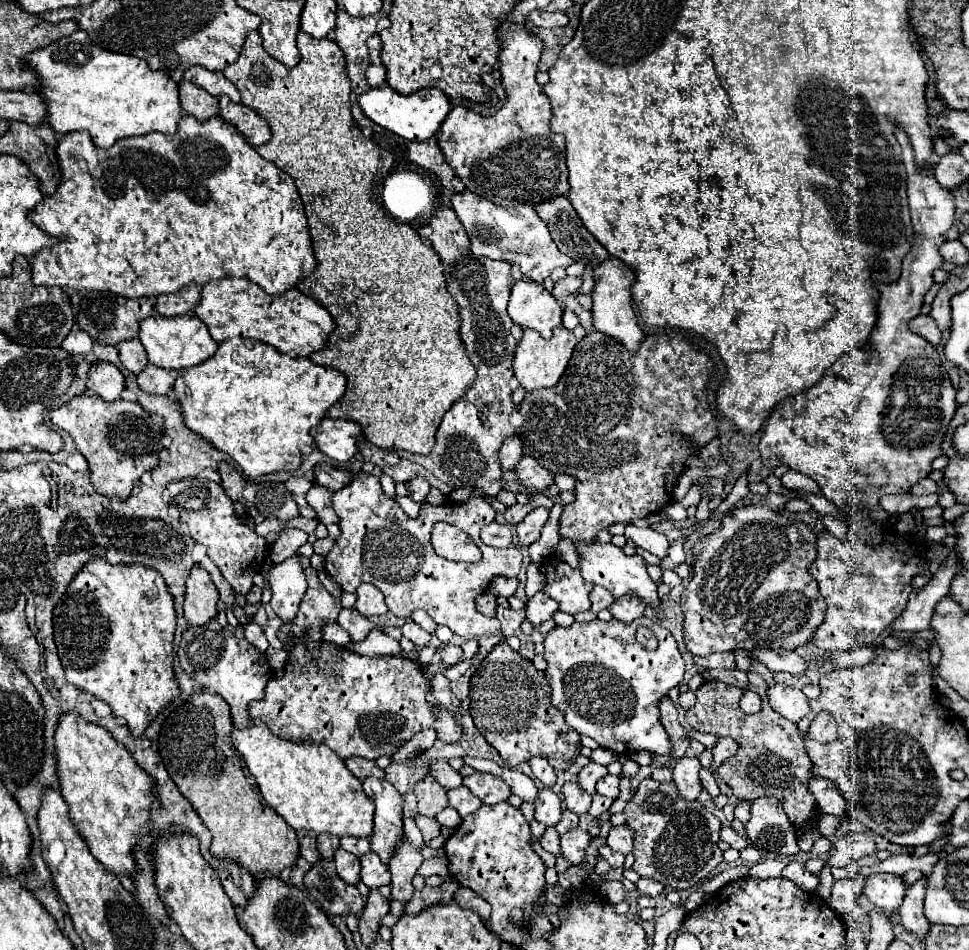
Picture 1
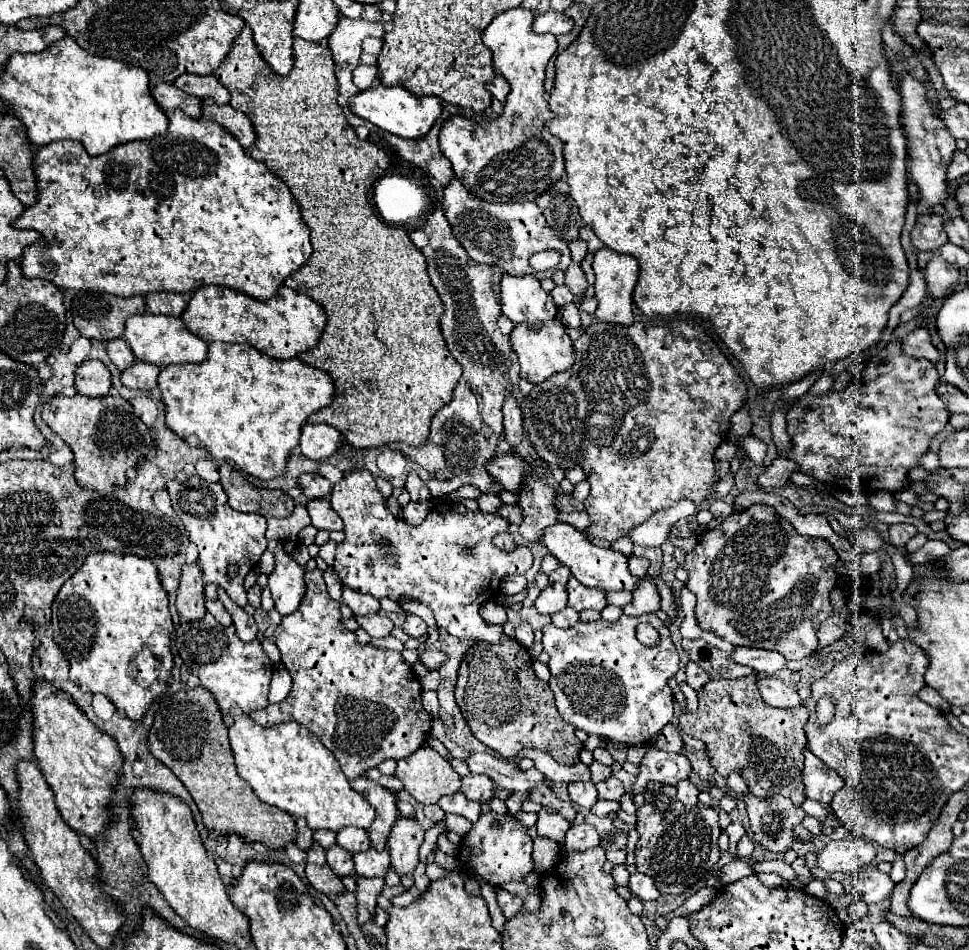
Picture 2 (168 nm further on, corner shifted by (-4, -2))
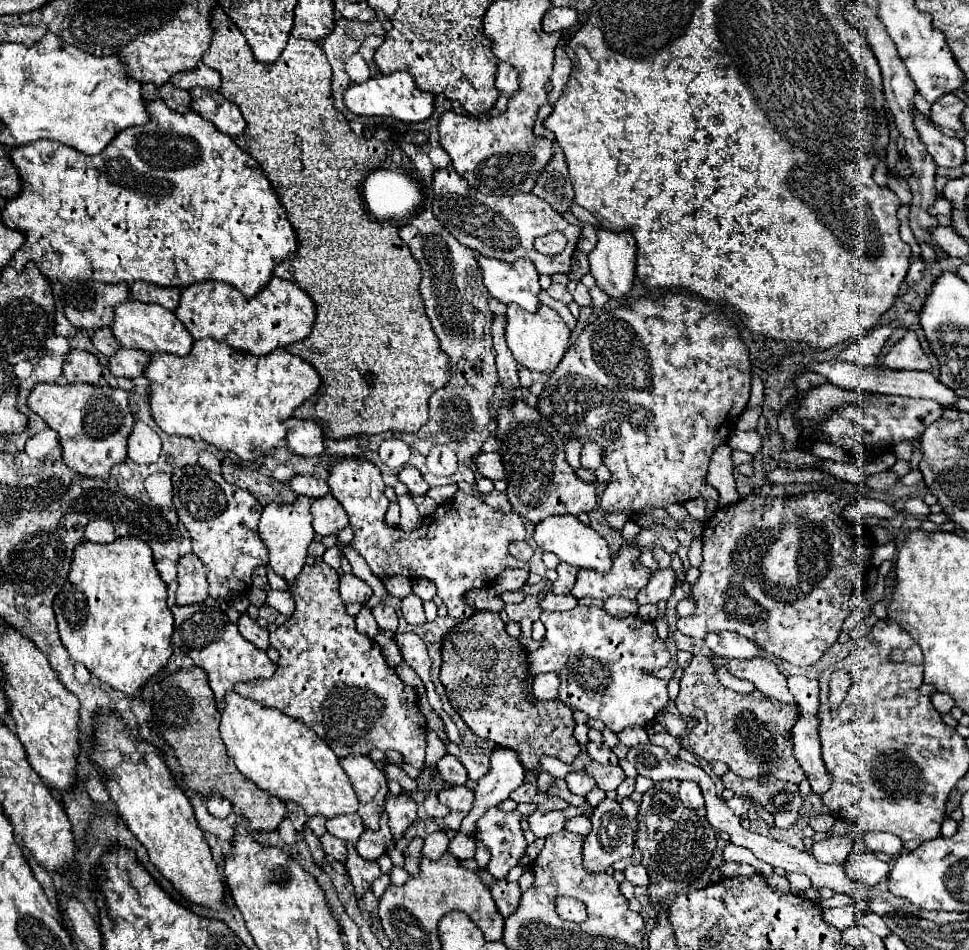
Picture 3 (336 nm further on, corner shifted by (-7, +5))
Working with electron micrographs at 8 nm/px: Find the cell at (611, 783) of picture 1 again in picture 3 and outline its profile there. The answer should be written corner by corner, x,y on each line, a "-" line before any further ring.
591,762
585,772
595,778
597,786
605,792
609,790
617,790
617,786
625,780
625,774
619,766
603,766
603,764
597,764
597,762

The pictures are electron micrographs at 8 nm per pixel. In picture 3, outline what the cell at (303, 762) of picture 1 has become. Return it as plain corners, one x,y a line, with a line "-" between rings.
227,692
219,730
227,756
235,762
237,770
279,800
297,802
307,816
323,814
325,818
331,818
337,814
357,812
359,800
355,798
347,774
339,766
339,758
301,722
287,718
275,708
261,706
255,700

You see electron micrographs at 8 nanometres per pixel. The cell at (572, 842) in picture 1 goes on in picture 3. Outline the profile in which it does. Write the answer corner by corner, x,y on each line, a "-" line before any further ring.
575,816
571,820
567,820
565,824
565,830
573,832
573,834
581,834
581,836
587,836
591,832
591,822
587,816

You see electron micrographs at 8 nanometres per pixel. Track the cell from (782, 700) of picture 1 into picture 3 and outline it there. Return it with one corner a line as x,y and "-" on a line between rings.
711,656
713,668
723,666
729,674
741,680
749,680
755,684
759,692
769,698
779,700
781,704
795,706
795,696
787,688
787,678
779,672
779,668
771,662
771,658
749,658
749,660
729,660

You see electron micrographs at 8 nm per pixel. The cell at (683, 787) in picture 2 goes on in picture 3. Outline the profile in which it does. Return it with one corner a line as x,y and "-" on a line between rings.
685,780
681,782
679,786
679,800
685,808
693,808
693,810
699,810
703,808
703,796
701,796
701,788
691,782
691,780

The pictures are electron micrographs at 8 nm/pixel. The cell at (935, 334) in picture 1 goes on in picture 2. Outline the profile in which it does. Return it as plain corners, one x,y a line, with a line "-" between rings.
916,327
914,331
910,331
902,341
902,349
910,357
928,357
932,359
932,363
942,357
940,349
932,343
930,331
926,327

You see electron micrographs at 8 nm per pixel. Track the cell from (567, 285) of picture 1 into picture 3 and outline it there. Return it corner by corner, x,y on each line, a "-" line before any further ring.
551,284
547,292
549,292
551,298
555,298
555,300
559,300
559,302
563,302
563,304
569,304
569,302
573,300
571,294
569,294
569,290
567,290
563,284

